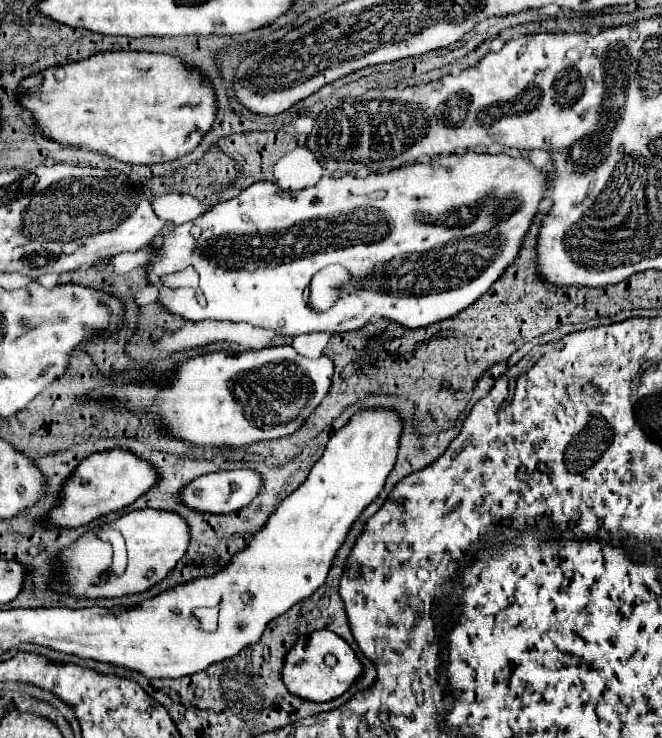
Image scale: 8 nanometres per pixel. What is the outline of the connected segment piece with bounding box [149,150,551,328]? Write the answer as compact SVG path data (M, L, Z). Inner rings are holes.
M467 150L463 154L445 154L443 158L433 158L427 164L411 164L405 168L397 168L397 170L391 170L385 174L375 174L375 176L365 176L365 178L357 178L351 174L325 176L315 186L303 188L303 190L279 190L279 186L275 186L273 182L257 182L257 184L245 188L239 196L215 204L203 216L167 230L163 234L161 258L153 258L149 264L149 282L159 288L159 300L163 302L163 306L177 316L183 316L187 320L207 320L209 318L209 320L239 322L239 318L243 318L243 298L239 298L239 294L243 294L243 274L251 274L251 270L275 270L275 274L279 274L279 270L287 270L287 274L295 274L295 278L299 278L299 282L311 282L311 274L337 262L337 264L343 264L345 268L349 268L351 274L359 274L359 278L371 278L371 270L379 270L379 266L387 266L387 262L395 262L395 258L403 258L403 270L411 270L411 274L415 274L415 278L407 278L407 282L415 282L415 286L403 286L403 290L387 290L389 294L379 294L379 298L387 298L387 310L395 310L397 324L401 324L405 328L425 328L425 326L431 326L435 322L447 320L447 318L459 314L461 310L465 310L467 306L471 306L475 300L479 300L485 294L485 290L491 288L491 284L495 284L501 278L503 270L507 270L507 266L511 266L511 262L515 262L515 254L519 254L519 246L523 246L523 238L529 232L529 228L539 212L539 202L547 196L549 182L551 182L549 176L545 172L537 170L529 162L529 158L525 158L525 156L487 154L487 152L479 154L473 150ZM459 206L469 206L475 218L469 224L457 224L453 228L445 226L445 222L441 222L441 220L445 220L447 214ZM189 264L193 264L199 272L199 288L205 296L205 304L201 304L201 302L165 302L163 276L179 272L179 270L187 268Z

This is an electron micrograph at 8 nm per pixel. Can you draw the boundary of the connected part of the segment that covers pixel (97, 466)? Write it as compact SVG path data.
M113 448L105 452L95 452L87 456L75 470L75 474L67 480L63 488L63 500L61 504L51 510L49 524L51 526L83 526L91 520L111 514L115 510L121 510L125 506L131 506L139 496L147 494L151 486L159 482L159 472L151 462L137 456L131 450L125 448Z

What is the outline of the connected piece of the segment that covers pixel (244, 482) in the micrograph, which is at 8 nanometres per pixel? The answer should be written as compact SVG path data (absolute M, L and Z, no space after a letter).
M241 468L241 470L225 470L225 472L215 472L215 474L205 474L193 480L185 490L181 492L181 500L199 512L211 512L211 514L229 514L237 512L243 506L251 504L251 500L257 498L259 490L263 488L263 478L255 470Z

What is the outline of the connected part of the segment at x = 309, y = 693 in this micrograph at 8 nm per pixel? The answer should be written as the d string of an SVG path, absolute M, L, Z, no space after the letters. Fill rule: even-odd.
M319 630L309 636L301 636L297 644L289 650L283 666L283 682L299 698L307 698L311 702L331 702L345 694L351 684L359 680L359 674L363 674L363 664L355 656L353 648L335 632L331 630ZM325 654L335 654L337 664L333 668L323 664Z

